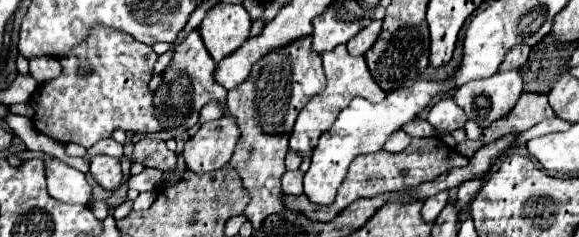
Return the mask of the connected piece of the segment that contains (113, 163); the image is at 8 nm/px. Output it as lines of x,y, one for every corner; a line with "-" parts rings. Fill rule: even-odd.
96,154
90,160
90,172
94,176
94,180
108,190
116,190
122,182
122,168
120,168
120,160
114,156
106,156
106,154

